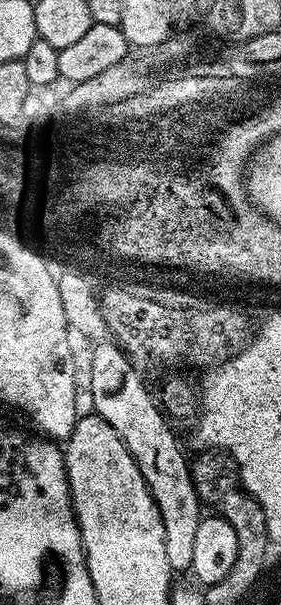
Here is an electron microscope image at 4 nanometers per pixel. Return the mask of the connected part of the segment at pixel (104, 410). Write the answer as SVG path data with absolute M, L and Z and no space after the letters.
M109 341L109 343L99 344L89 355L89 395L93 398L92 410L103 421L107 421L107 425L111 425L111 429L115 429L115 433L119 433L123 445L127 445L131 457L139 465L139 473L143 473L143 477L147 481L149 492L153 494L155 505L163 517L163 537L167 545L167 561L173 567L174 572L188 572L191 568L191 556L193 556L195 546L195 533L199 530L203 518L203 504L197 496L197 490L189 476L190 460L187 455L185 459L184 453L181 452L181 447L177 444L172 429L169 428L170 420L161 410L154 392L153 395L149 392L148 385L141 380L141 375L137 371L140 370L116 342Z

